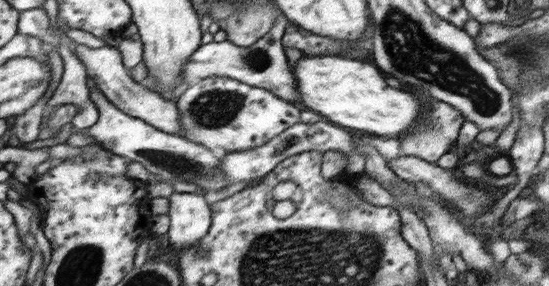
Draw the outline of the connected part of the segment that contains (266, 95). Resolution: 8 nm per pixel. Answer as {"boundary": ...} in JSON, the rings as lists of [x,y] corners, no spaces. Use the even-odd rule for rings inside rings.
{"boundary":[[[214,76],[189,88],[178,100],[178,106],[183,121],[180,135],[200,141],[212,150],[222,147],[228,153],[262,147],[281,132],[301,122],[300,110],[290,102],[280,100],[280,97],[268,89]]]}

